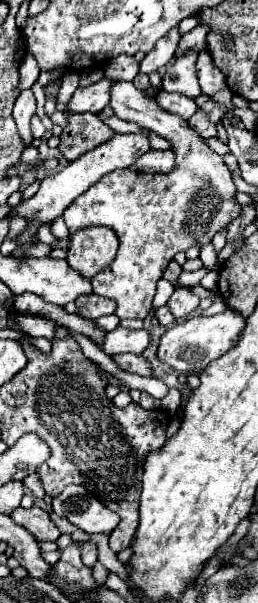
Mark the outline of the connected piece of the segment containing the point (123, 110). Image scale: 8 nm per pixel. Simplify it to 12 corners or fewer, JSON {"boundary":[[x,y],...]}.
{"boundary":[[132,82],[110,106],[166,138],[168,174],[110,172],[68,206],[108,226],[90,282],[144,318],[174,254],[240,214],[222,156]]}

